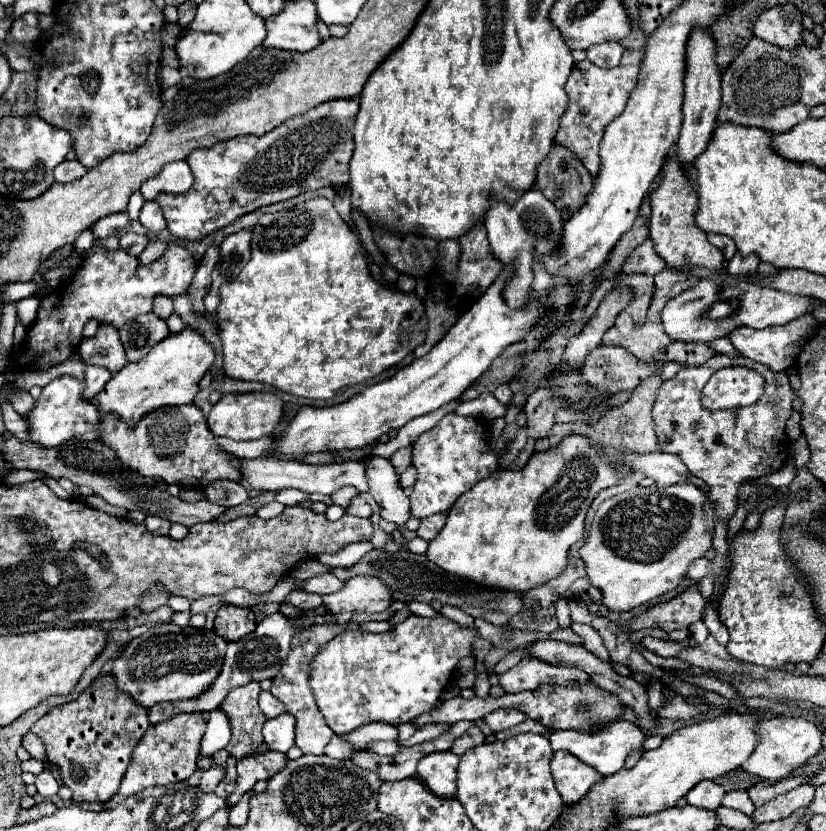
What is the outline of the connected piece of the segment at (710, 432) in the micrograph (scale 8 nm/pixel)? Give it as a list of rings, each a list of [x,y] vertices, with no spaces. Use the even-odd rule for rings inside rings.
[[[715,354],[701,366],[685,366],[677,372],[675,378],[663,382],[657,394],[657,402],[653,406],[653,420],[657,440],[663,452],[679,456],[689,472],[701,478],[709,486],[709,500],[715,510],[715,532],[713,532],[713,570],[699,580],[699,592],[705,602],[711,602],[713,588],[717,578],[725,572],[729,550],[727,550],[727,530],[729,520],[737,510],[737,490],[749,478],[761,478],[777,472],[789,454],[789,438],[785,432],[785,424],[793,410],[795,390],[789,384],[789,376],[785,372],[773,372],[765,364],[757,364],[745,356],[729,356]],[[725,366],[747,366],[757,370],[765,378],[765,394],[751,406],[709,412],[701,406],[701,388],[707,384],[709,376]]]

